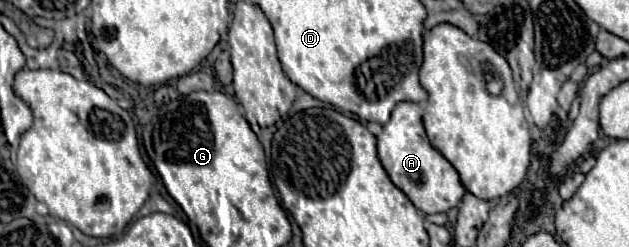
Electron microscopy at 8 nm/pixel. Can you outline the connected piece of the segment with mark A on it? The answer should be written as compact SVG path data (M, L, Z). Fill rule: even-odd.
M399 103L391 111L391 119L383 125L383 131L377 135L379 161L385 167L391 181L411 199L411 203L423 213L445 213L457 205L465 195L465 189L459 181L453 165L431 147L427 133L421 123L421 107L417 103Z

